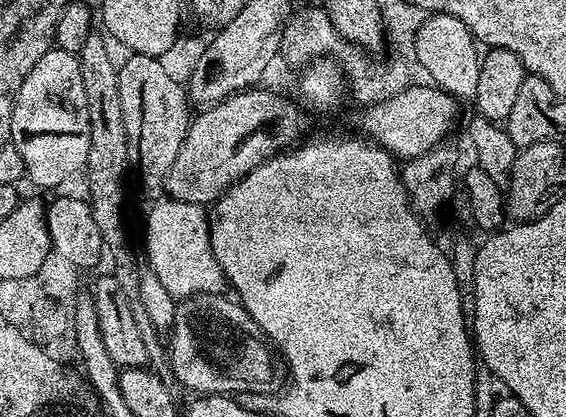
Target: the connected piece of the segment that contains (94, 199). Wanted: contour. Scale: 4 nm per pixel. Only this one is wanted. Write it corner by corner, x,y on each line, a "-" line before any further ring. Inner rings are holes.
92,32
78,52
80,74
83,79
83,90
87,96
88,120
91,122
91,145
88,146
88,158
85,167
87,174
87,199
92,206
94,221
98,223
100,234
103,235
106,253
113,264
109,268
110,275
123,287
123,292
132,301
134,321
138,325
139,334
145,344
148,354
148,367
154,371
171,395
178,397
183,388
175,378
174,368
171,366
168,345
162,333
151,322
147,310
140,300
138,284
141,281
140,270
135,260
135,254
129,244
129,236
123,216
123,176
130,169
129,147
127,146
126,127
123,123
123,110
120,105
118,65
113,64
106,42

